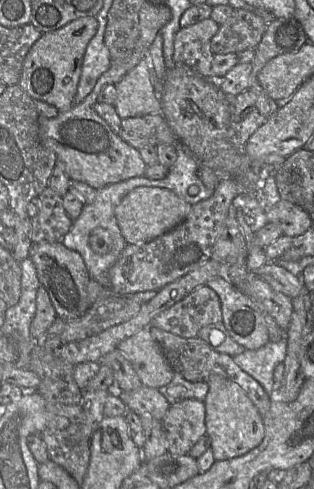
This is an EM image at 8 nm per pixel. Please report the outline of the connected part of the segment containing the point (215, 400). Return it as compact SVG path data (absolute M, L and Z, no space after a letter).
M212 374L205 381L209 390L204 399L206 435L211 439L211 449L216 461L242 456L263 440L265 435L263 416L245 391L236 383Z

